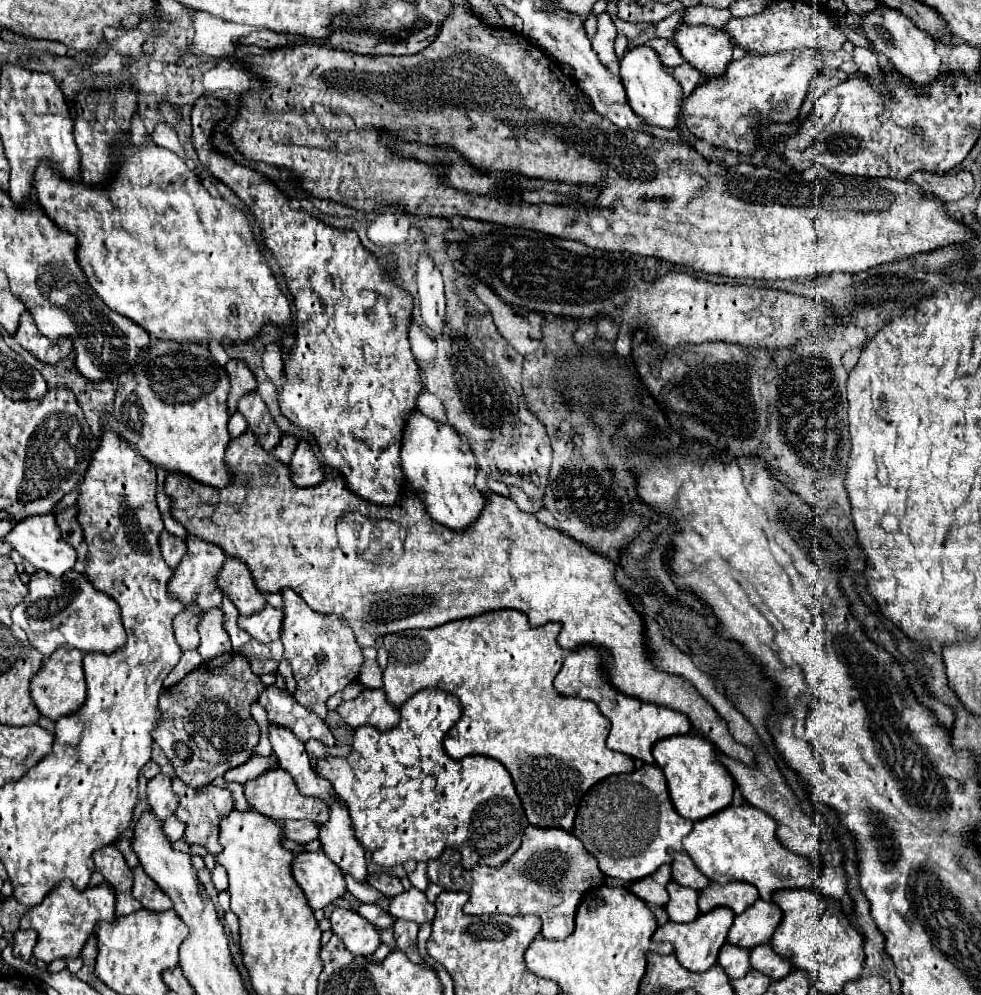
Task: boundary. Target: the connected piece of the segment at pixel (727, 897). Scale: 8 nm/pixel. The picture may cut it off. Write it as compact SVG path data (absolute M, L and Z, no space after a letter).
M711 883L707 889L699 893L699 909L701 913L709 913L715 907L729 907L737 915L743 913L749 905L759 899L759 891L749 883Z

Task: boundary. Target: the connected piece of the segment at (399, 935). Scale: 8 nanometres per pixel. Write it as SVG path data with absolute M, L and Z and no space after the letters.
M397 919L395 923L397 923L397 925L395 925L393 929L395 929L397 947L399 947L413 963L425 965L425 961L423 961L423 957L419 955L419 949L417 949L417 929L419 929L419 925L413 923L413 921L405 921L405 919Z

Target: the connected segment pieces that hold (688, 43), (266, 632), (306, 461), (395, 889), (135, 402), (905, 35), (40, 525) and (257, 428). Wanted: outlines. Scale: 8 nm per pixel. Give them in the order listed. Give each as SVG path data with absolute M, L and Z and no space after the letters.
M681 23L675 29L673 43L679 53L707 77L721 75L731 63L731 37L717 27Z
M267 605L261 613L255 613L255 615L249 615L249 617L239 617L237 623L255 641L259 641L259 643L271 643L271 641L279 639L281 621L283 621L281 609L275 609L275 607Z
M301 441L293 453L291 481L297 487L313 487L313 485L319 485L323 479L325 479L323 469L321 469L317 457L313 455L309 443Z
M377 873L377 875L369 875L369 885L375 887L379 893L383 893L385 897L395 897L403 891L399 879L395 875L389 873Z
M153 341L147 353L141 353L139 361L119 377L113 419L117 433L133 445L149 463L161 467L165 473L177 473L191 477L209 487L225 487L231 481L231 473L225 469L223 455L229 443L227 431L227 373L219 367L205 345L177 345L175 341Z
M877 9L869 15L865 15L863 31L865 31L865 37L873 43L875 51L883 53L891 61L895 71L899 71L899 75L903 73L905 79L909 79L917 85L929 85L941 75L941 57L935 51L935 41L927 33L923 33L921 29L911 25L911 21L907 21L907 17L903 17L899 11Z
M47 513L47 515L31 515L31 517L19 521L11 529L11 533L7 535L7 543L11 543L11 547L25 561L29 561L35 569L43 569L43 571L47 571L53 577L61 577L65 571L73 569L73 565L77 561L77 553L75 553L75 549L67 541L63 541L61 531L57 527L57 521L55 521L55 515L53 513Z
M249 393L239 401L239 413L245 417L247 429L257 437L265 451L271 451L281 441L281 431L257 393Z

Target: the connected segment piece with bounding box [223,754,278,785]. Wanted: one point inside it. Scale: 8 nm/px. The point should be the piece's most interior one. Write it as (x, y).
(257, 766)

